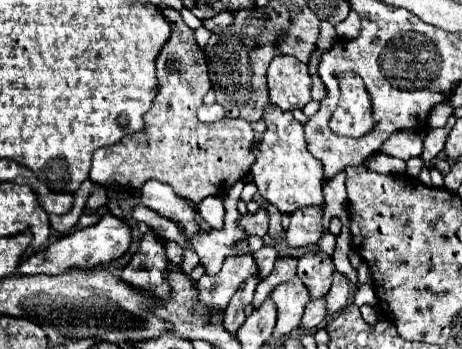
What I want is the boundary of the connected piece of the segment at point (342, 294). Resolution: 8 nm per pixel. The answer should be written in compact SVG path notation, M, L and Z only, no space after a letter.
M334 272L332 288L330 288L330 292L326 294L326 316L332 318L336 312L340 312L340 310L346 306L348 298L350 298L348 280L346 280L340 272Z

